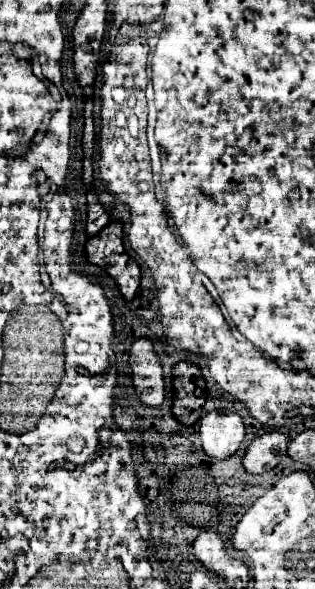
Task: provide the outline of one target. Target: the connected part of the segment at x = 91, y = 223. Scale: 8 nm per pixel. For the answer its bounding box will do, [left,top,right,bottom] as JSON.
[88,202,110,234]

